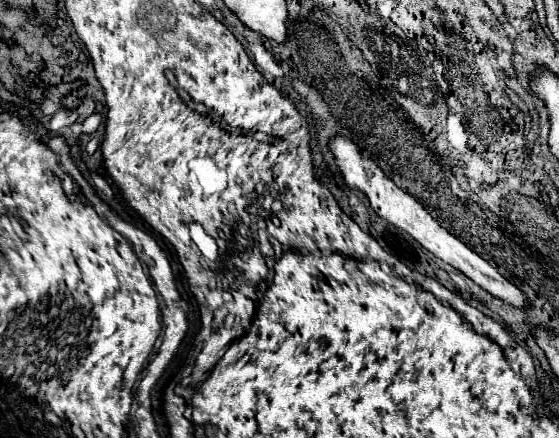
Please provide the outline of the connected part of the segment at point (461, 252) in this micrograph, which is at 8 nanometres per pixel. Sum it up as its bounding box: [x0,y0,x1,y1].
[330,136,532,310]

